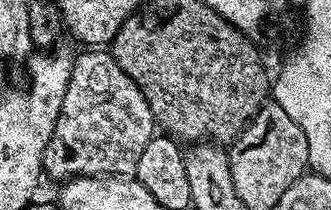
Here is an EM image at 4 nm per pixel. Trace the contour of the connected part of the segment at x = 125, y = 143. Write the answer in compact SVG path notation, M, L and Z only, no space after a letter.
M91 47L72 60L69 87L65 87L65 99L57 115L55 130L43 149L43 168L46 176L56 177L59 183L77 176L131 175L137 167L137 159L141 159L141 151L145 151L145 143L149 143L156 133L155 117L137 83L121 71L110 52Z

